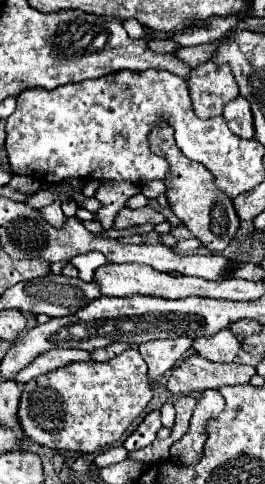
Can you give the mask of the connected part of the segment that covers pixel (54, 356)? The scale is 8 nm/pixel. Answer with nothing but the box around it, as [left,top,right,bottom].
[16,349,90,383]

